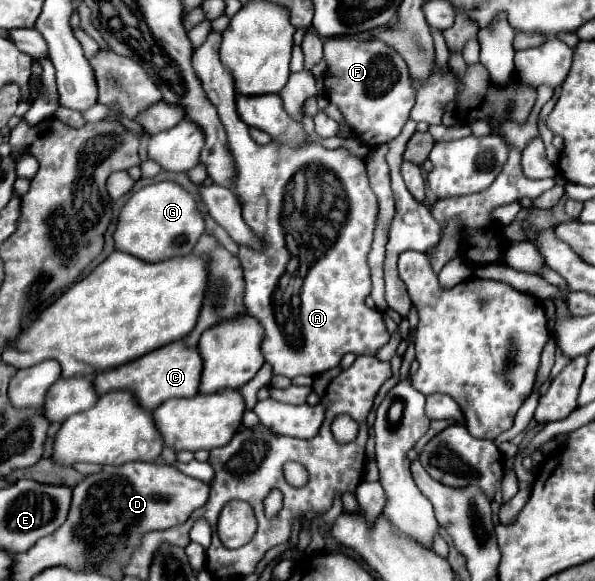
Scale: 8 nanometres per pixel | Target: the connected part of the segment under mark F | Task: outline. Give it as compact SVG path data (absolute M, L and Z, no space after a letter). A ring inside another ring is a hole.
M349 36L327 38L323 44L327 72L323 90L351 124L355 136L367 146L387 144L397 138L415 104L415 88L401 54L383 40L357 40Z

